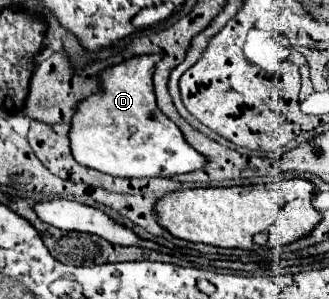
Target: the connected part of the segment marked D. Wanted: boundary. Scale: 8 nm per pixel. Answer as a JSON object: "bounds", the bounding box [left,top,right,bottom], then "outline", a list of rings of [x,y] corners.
{"bounds":[70,55,208,179],"outline":[[[142,55],[102,71],[102,91],[78,105],[70,129],[72,155],[80,165],[126,179],[174,177],[208,165],[208,157],[192,149],[176,123],[156,105],[152,73],[158,59],[160,55]]]}

